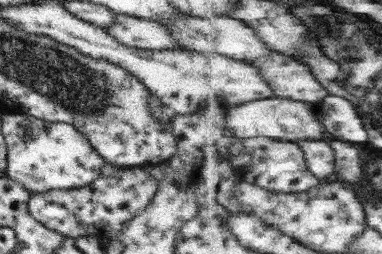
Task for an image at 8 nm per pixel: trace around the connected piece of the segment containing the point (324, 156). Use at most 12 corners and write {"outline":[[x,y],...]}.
{"outline":[[303,140],[308,168],[322,181],[337,174],[332,143]]}

